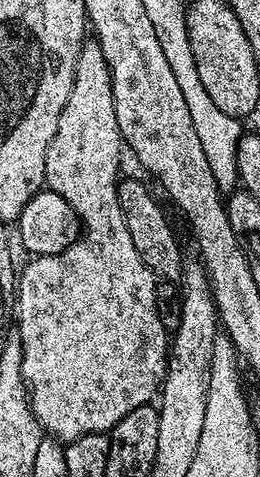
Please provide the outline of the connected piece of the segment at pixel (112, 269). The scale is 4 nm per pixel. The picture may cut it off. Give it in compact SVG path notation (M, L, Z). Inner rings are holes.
M90 39L83 44L76 63L76 79L72 83L72 95L68 95L68 103L64 103L64 111L60 111L60 123L56 123L56 135L52 135L52 143L48 143L46 156L46 185L56 195L60 195L76 211L80 222L81 233L77 241L73 241L67 249L56 255L34 257L26 266L21 266L20 276L16 281L16 335L22 342L22 378L26 380L26 388L30 395L30 405L34 409L38 422L49 436L69 443L84 435L93 433L109 434L128 411L136 411L136 407L151 404L159 396L162 381L166 378L168 368L168 334L160 323L160 315L156 311L156 278L154 272L140 259L136 246L132 243L132 235L128 235L128 223L124 223L124 215L118 198L118 164L122 161L124 142L120 135L120 127L116 123L116 107L112 99L112 79L110 68L104 59L104 51L97 40Z

